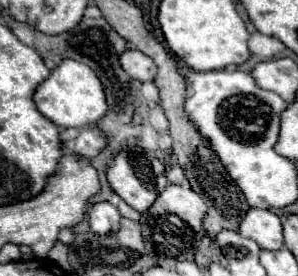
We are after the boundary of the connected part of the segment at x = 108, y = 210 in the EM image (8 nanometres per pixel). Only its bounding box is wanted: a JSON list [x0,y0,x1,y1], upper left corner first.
[89,202,121,236]

